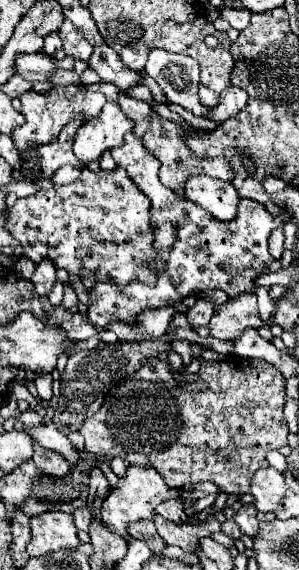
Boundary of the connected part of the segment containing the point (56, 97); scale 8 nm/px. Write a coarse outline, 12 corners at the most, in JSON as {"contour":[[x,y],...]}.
{"contour":[[78,86],[20,96],[16,148],[50,144],[70,120],[98,116],[106,98]]}

